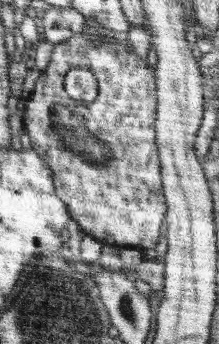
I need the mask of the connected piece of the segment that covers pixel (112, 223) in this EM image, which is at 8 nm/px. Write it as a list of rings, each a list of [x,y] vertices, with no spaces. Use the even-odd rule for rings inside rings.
[[[83,29],[81,30],[81,33],[77,33],[73,39],[53,46],[54,49],[52,50],[49,64],[41,70],[34,90],[31,91],[30,96],[27,100],[25,100],[25,112],[22,118],[22,124],[26,133],[29,135],[32,144],[30,148],[38,153],[49,165],[51,165],[55,176],[56,191],[60,195],[60,199],[63,200],[64,203],[71,209],[73,220],[79,224],[81,230],[86,235],[96,238],[104,245],[115,245],[120,248],[121,244],[123,244],[123,246],[139,246],[139,250],[154,249],[155,244],[157,244],[157,242],[159,242],[159,238],[161,238],[161,224],[163,224],[163,216],[167,214],[161,180],[160,160],[158,157],[157,146],[155,146],[156,127],[155,124],[153,124],[153,122],[155,122],[155,104],[157,104],[157,98],[155,98],[156,74],[153,74],[153,70],[151,70],[149,66],[145,66],[145,62],[143,62],[141,58],[137,58],[137,54],[127,52],[127,48],[125,48],[123,44],[119,44],[119,42],[109,42],[109,44],[105,44],[105,40],[109,40],[109,38],[107,38],[107,36],[100,37],[97,43],[91,43],[91,41],[87,41],[85,29]],[[72,68],[84,68],[90,70],[96,76],[99,96],[95,98],[95,101],[82,104],[77,100],[70,99],[69,94],[65,92],[65,75],[66,72],[69,72]],[[102,152],[106,156],[113,152],[113,158],[111,158],[107,164],[101,164],[101,159],[105,157]]]

